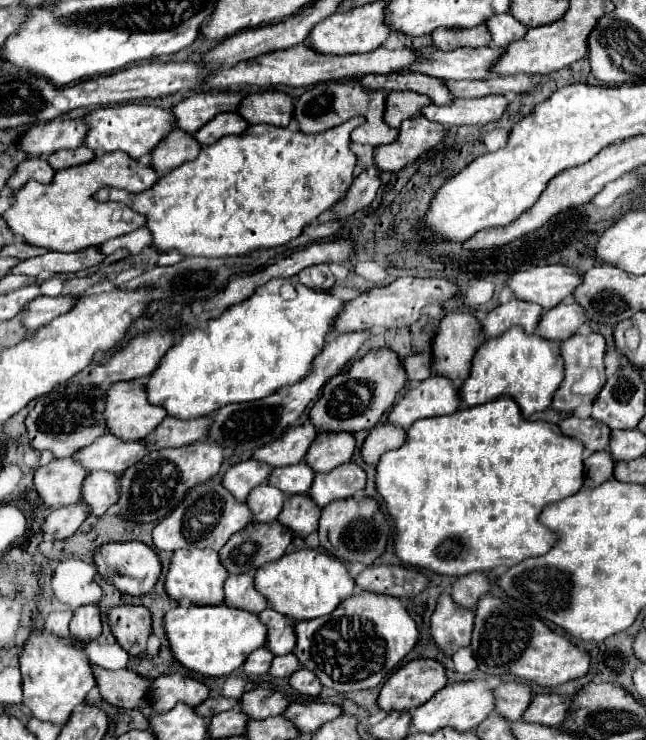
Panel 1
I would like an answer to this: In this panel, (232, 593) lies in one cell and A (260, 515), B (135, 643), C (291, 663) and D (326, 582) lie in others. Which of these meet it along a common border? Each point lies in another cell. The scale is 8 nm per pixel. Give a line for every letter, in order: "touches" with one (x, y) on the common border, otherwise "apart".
A: apart
B: apart
C: apart
D: touches (258, 591)

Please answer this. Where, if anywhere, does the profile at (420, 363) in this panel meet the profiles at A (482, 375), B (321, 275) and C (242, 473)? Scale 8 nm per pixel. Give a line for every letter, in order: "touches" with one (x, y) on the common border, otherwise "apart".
A: apart
B: apart
C: apart

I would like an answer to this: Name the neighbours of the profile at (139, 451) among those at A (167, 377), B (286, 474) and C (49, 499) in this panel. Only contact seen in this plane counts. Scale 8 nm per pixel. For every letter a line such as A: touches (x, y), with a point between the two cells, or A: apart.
A: apart
B: apart
C: touches (79, 464)

